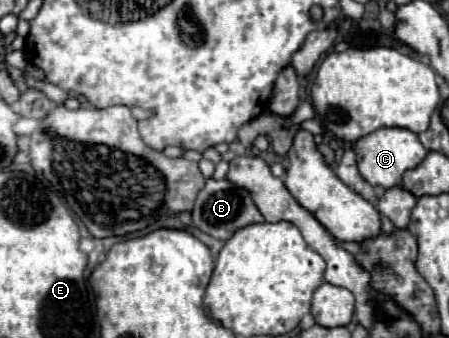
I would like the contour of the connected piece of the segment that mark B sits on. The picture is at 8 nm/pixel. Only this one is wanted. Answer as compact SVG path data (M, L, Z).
M208 178L206 186L202 188L202 192L196 198L196 204L192 210L192 222L196 228L210 234L212 238L228 240L236 230L240 230L248 224L254 224L254 222L264 222L264 218L262 218L260 210L256 208L254 200L250 198L248 190L242 190L242 186L234 186L234 182L230 182L228 178L222 178L222 180Z

